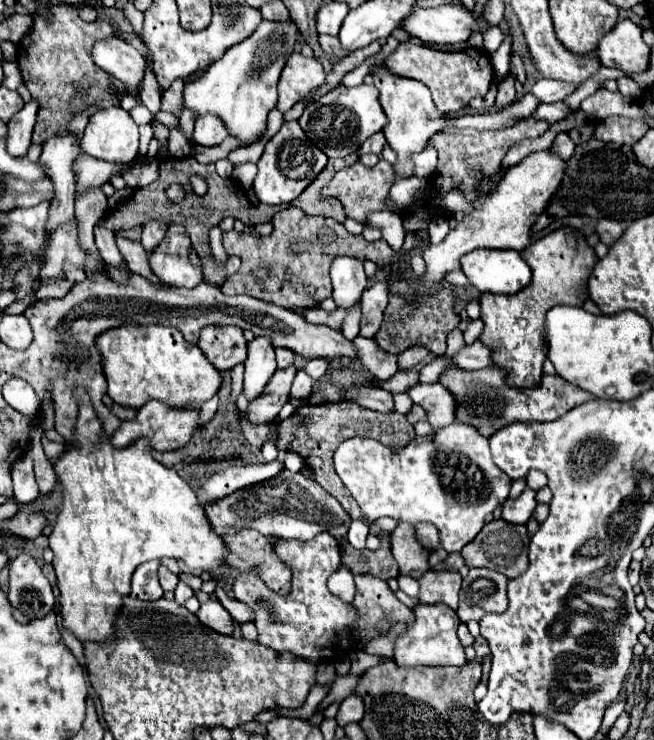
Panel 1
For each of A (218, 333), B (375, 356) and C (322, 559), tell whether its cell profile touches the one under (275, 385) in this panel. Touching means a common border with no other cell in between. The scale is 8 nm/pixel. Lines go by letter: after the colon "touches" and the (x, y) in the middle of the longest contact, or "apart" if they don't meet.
A: apart
B: apart
C: apart

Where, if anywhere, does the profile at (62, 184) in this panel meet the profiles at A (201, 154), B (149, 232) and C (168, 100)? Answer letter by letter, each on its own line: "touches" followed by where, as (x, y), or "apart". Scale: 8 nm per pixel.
A: apart
B: apart
C: apart

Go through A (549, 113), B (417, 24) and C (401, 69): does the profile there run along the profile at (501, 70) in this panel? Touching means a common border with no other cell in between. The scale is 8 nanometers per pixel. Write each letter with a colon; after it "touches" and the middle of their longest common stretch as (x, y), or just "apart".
A: apart
B: apart
C: touches (492, 68)

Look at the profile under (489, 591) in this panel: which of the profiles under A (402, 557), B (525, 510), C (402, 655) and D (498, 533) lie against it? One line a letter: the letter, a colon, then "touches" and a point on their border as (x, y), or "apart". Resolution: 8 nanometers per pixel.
A: apart
B: apart
C: touches (457, 616)
D: touches (491, 569)

